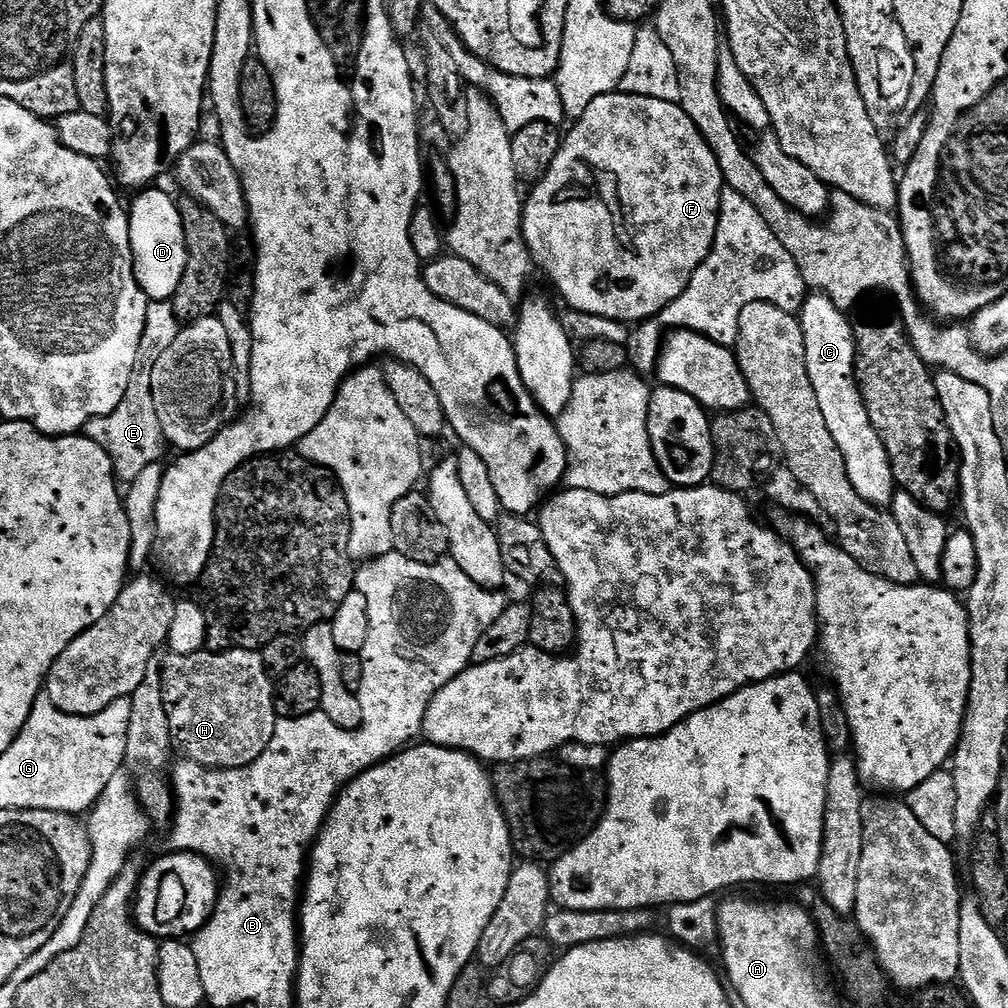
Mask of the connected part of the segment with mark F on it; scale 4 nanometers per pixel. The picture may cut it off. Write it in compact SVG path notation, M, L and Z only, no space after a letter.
M617 90L602 98L594 98L594 102L586 106L586 114L582 114L582 118L575 121L571 127L561 139L558 158L554 158L550 170L546 170L542 179L529 191L532 192L529 196L527 193L522 204L524 240L532 253L532 263L539 271L541 268L548 275L549 282L560 291L560 300L574 311L584 312L586 315L600 315L627 326L651 320L666 306L670 306L674 298L682 295L700 263L710 254L718 230L720 194L726 187L724 175L718 166L718 158L714 158L714 150L710 150L698 126L690 122L686 110L679 104L662 102L658 98L632 96L628 92Z

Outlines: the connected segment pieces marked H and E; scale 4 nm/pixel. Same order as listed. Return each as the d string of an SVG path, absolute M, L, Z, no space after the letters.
M232 648L228 652L203 650L192 654L182 654L181 656L173 654L166 656L164 668L161 667L159 669L160 690L162 692L162 702L164 703L166 718L168 719L168 729L172 735L173 745L177 749L180 747L179 755L198 762L203 768L245 768L254 763L266 750L266 746L270 746L270 738L274 734L278 719L276 707L274 706L274 680L273 677L266 674L259 651L250 648Z
M154 300L149 303L142 342L138 342L138 358L134 362L130 386L126 386L126 394L122 394L122 402L118 402L118 406L110 414L90 420L82 429L83 435L92 439L111 458L112 471L117 481L130 482L138 478L138 474L142 474L146 466L161 459L160 447L165 447L166 441L158 422L158 414L154 410L152 367L154 362L158 362L158 358L162 358L162 350L168 349L170 342L178 338L181 327L182 322L174 314L169 301Z

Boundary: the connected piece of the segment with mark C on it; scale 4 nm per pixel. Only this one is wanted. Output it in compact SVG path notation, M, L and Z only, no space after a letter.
M812 294L805 299L798 319L806 346L806 370L810 374L810 386L814 386L814 394L818 394L818 406L822 406L822 418L826 418L830 438L834 438L838 450L842 450L850 486L854 486L866 502L888 506L894 495L892 467L886 446L882 446L882 438L878 438L878 430L874 430L870 422L870 414L856 382L854 324L844 316L847 316L845 309L834 306L828 296Z

